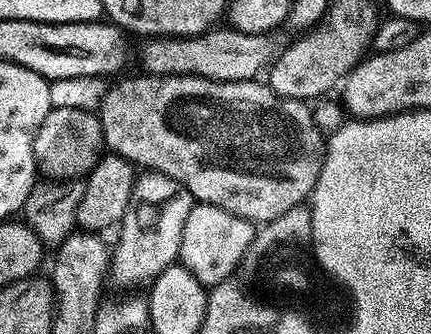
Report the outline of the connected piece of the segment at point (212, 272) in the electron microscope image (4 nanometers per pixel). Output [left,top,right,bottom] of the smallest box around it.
[178,203,256,286]

